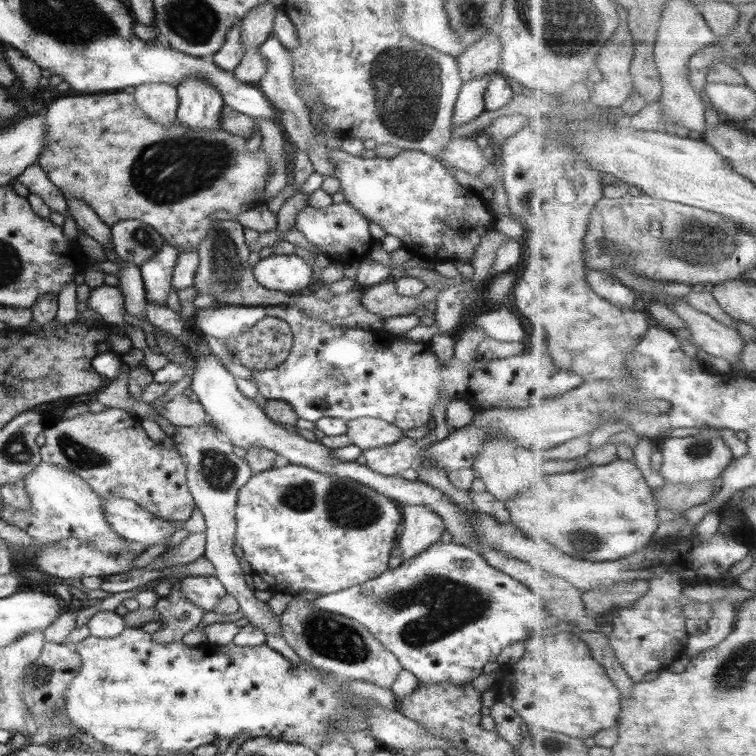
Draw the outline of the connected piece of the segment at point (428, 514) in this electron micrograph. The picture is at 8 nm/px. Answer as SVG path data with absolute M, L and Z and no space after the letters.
M407 504L401 506L404 530L398 538L401 559L410 560L418 557L432 544L441 541L445 524L443 518L427 506Z

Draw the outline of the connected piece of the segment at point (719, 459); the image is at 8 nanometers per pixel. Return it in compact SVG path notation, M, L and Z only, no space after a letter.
M706 427L700 433L687 438L671 438L665 440L662 450L664 456L663 467L660 472L664 481L673 484L696 485L706 481L714 481L732 466L736 459L734 451L722 437L722 430L715 427Z

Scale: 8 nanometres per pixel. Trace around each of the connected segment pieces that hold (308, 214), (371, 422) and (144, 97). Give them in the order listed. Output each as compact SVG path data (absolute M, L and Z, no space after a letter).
M346 201L339 204L332 203L324 209L308 205L296 215L295 229L302 232L312 244L319 248L317 252L313 252L315 255L322 253L330 257L333 262L343 264L362 260L369 254L374 243L368 220L354 208L354 205Z
M363 417L348 421L347 426L346 436L362 451L392 446L404 438L404 432L400 428L381 419Z
M166 83L142 84L133 93L138 106L160 124L169 125L177 119L179 98L174 85Z

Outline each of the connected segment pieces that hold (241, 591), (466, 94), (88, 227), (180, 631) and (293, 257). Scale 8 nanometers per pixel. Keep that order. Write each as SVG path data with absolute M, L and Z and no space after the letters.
M208 424L200 427L174 426L174 428L176 430L171 438L182 457L184 467L186 467L188 489L195 506L203 514L207 526L204 532L206 536L204 557L215 566L215 577L226 587L227 592L238 599L239 610L242 610L244 616L250 620L249 623L260 626L266 636L281 636L279 617L274 614L266 602L258 601L254 597L255 590L251 590L246 585L245 571L233 552L237 527L235 519L237 496L238 491L244 488L253 476L250 466L244 462L243 458L238 458L233 452L233 446L222 442Z
M493 74L463 82L452 115L452 122L460 126L473 121L485 111L484 93Z
M73 196L67 199L67 207L80 229L97 240L103 248L113 248L111 225L106 224L92 208Z
M177 583L166 596L158 600L155 608L160 613L164 627L152 632L151 638L154 642L164 644L181 641L186 633L201 625L202 616L206 613L184 598Z
M296 253L272 254L260 259L253 267L253 275L264 288L288 293L301 291L310 286L315 278L313 268Z

